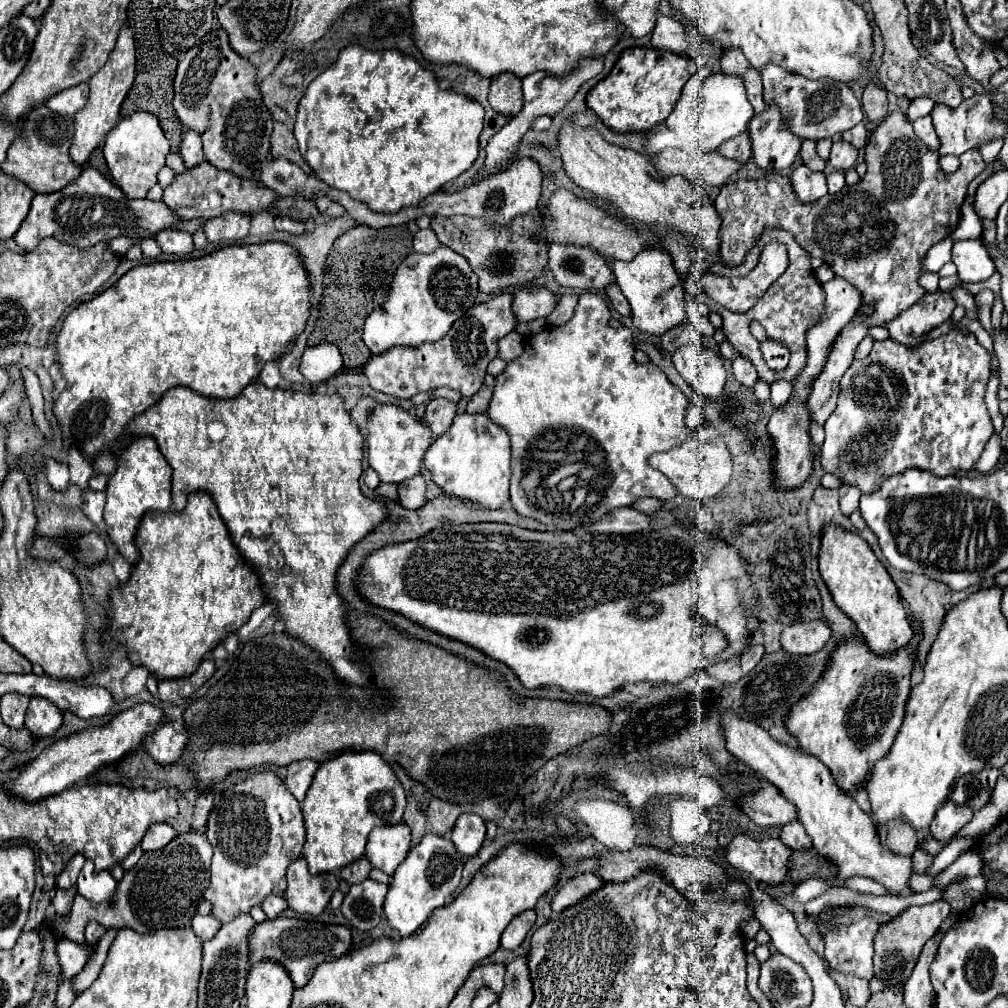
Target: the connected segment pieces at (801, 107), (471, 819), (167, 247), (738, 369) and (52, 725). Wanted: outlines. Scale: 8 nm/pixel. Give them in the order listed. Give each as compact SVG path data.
M768 63L762 69L762 83L764 83L764 101L780 103L784 117L790 119L792 131L802 139L820 141L820 139L832 137L834 133L842 133L864 119L862 105L856 99L854 91L848 85L834 81L830 77L806 79L800 75L790 75L778 65Z
M464 813L458 817L452 829L452 841L456 849L464 855L476 855L486 837L486 823L474 813Z
M178 229L158 233L156 243L160 245L162 253L174 253L174 255L188 255L194 249L192 235L188 235L186 231L178 231Z
M736 357L734 363L732 363L732 367L734 367L734 375L736 375L736 379L740 381L740 385L753 388L757 380L759 380L754 365L752 365L748 359L744 359L744 357Z
M32 697L26 711L26 727L34 737L54 735L62 725L62 711L44 697Z

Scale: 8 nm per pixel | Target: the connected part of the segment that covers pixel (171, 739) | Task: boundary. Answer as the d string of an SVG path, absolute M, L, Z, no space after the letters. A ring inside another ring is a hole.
M164 723L160 729L150 733L144 739L146 751L160 763L172 763L178 761L186 745L186 733L176 731L172 723Z

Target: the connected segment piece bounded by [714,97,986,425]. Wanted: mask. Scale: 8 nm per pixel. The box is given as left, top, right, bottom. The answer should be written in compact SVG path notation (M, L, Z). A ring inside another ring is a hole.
M918 97L906 109L908 117L904 111L890 113L872 131L872 135L868 139L868 145L866 145L868 171L866 171L866 175L856 185L844 187L842 191L838 191L834 195L828 193L816 203L808 203L808 205L800 203L790 187L788 177L782 173L766 173L768 179L764 179L764 181L760 181L760 179L738 179L736 183L730 181L722 187L720 195L714 201L714 207L722 219L720 253L722 253L722 259L726 265L742 263L744 255L748 253L748 249L752 249L752 245L756 243L756 237L760 235L760 229L764 229L764 225L780 225L780 229L788 229L796 237L796 241L800 241L800 245L812 257L822 257L828 265L832 265L836 275L848 277L848 281L852 281L856 287L860 287L860 291L864 293L864 303L872 303L876 307L874 315L864 325L848 325L844 329L840 339L834 343L834 351L830 353L830 359L828 359L822 375L812 385L806 407L808 407L812 421L816 421L818 425L824 425L826 419L832 415L832 411L836 407L838 391L840 391L840 379L842 379L844 371L848 369L848 365L852 363L852 353L856 351L856 345L866 337L868 325L884 327L884 321L890 321L890 317L900 315L902 311L906 311L910 305L914 305L916 301L920 301L920 297L924 297L928 293L918 283L920 259L932 245L936 245L938 241L948 237L958 227L960 207L966 197L966 189L968 189L970 181L978 173L982 173L986 167L980 153L976 149L970 149L960 155L960 169L956 173L944 175L940 171L938 153L928 149L924 145L924 141L920 141L916 137L916 133L912 131L912 123L910 123L922 115L928 115L934 107L936 107L934 101L930 101L926 97Z

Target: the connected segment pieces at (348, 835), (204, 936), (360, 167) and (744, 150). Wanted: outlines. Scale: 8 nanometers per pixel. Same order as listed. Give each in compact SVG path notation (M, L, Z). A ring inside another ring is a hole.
M346 751L334 759L324 761L316 775L314 781L306 793L306 799L302 801L302 813L304 813L304 823L306 823L306 845L304 845L304 859L308 861L308 867L312 873L328 873L328 871L338 871L344 865L364 857L364 847L370 831L380 825L396 825L402 823L402 815L406 809L406 793L390 769L390 765L376 755L374 751ZM378 795L390 795L394 799L394 805L390 811L380 813L374 809L374 799Z
M196 915L196 917L192 919L192 929L194 929L194 933L196 933L202 941L210 941L210 939L218 933L220 925L222 925L222 921L220 921L218 917L214 917L214 915L206 915L206 917Z
M350 45L346 47L338 61L326 69L324 73L320 73L306 89L300 105L298 105L298 113L296 113L296 125L294 125L294 137L298 141L300 153L304 155L304 159L308 161L308 165L312 167L312 171L330 187L338 189L338 191L346 191L350 197L354 197L356 201L366 203L372 211L380 211L380 213L394 213L400 211L404 205L416 205L422 199L426 199L428 195L432 195L434 191L438 191L442 185L446 185L448 181L456 179L458 175L462 175L464 171L468 171L474 161L478 159L478 149L480 149L480 133L482 133L482 125L484 125L484 109L468 99L466 95L460 95L456 91L450 89L440 89L438 81L434 77L432 71L424 69L416 59L400 53L398 49L388 49L388 51L370 51L362 45Z
M744 131L742 135L736 135L734 139L728 139L724 149L720 149L720 153L724 153L724 157L734 157L734 159L746 163L748 157L752 157L750 131Z

